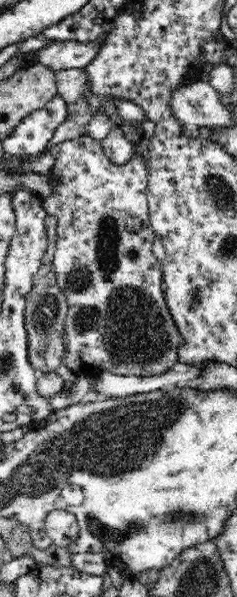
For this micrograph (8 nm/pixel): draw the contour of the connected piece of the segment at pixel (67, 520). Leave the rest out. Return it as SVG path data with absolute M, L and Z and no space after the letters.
M65 510L51 511L45 517L45 531L56 546L68 548L78 540L76 516Z

